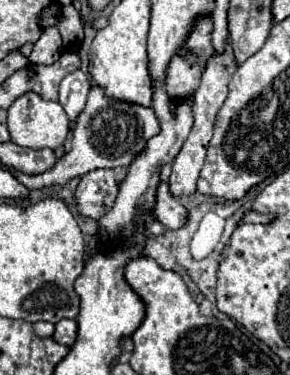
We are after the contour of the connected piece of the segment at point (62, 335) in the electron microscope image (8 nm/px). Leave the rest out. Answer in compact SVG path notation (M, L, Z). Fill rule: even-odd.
M61 319L57 325L55 325L55 333L53 333L53 339L57 343L63 343L67 347L71 347L75 343L75 337L77 337L77 321L75 319Z

